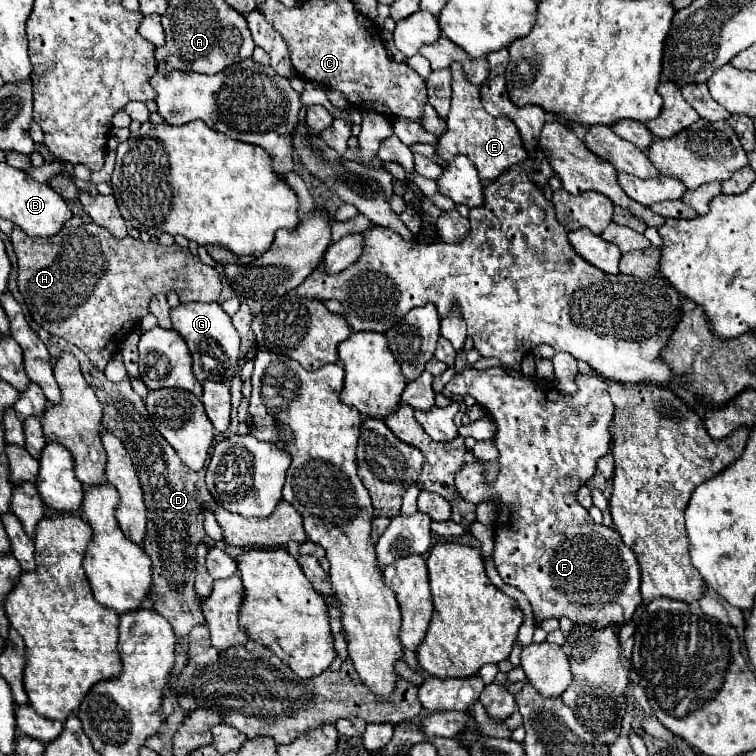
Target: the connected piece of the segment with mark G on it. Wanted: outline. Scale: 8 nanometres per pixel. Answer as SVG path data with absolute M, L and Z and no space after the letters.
M188 302L180 304L178 308L170 310L174 330L186 340L192 358L194 358L194 376L200 382L212 380L212 382L228 382L238 370L238 348L240 348L240 336L236 328L232 326L230 316L220 308L220 304L200 304L200 302Z

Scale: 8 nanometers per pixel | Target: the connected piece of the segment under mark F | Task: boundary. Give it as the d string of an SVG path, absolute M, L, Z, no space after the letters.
M464 368L448 382L448 386L444 386L442 394L446 398L472 396L488 410L490 418L498 426L494 444L500 450L500 474L496 482L488 484L482 472L484 462L476 462L466 464L456 474L456 488L460 496L472 504L486 500L494 500L498 504L494 564L502 580L526 596L534 612L534 624L540 624L546 618L567 617L574 625L604 628L632 620L638 604L642 602L642 598L638 598L640 566L634 552L622 542L620 534L614 528L594 524L588 510L576 500L576 490L594 476L598 458L610 452L610 424L614 420L614 404L604 378L596 374L578 374L576 384L576 394L564 396L548 382L514 378L502 368Z

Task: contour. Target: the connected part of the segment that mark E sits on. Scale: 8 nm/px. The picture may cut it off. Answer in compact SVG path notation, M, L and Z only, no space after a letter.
M454 62L450 70L452 70L452 108L446 118L448 130L440 136L436 152L446 162L452 162L458 154L464 154L474 162L482 180L496 180L510 166L518 166L520 162L524 162L528 158L528 150L524 148L520 132L516 124L512 124L512 120L494 118L482 108L480 86L472 86L464 78L460 64Z

